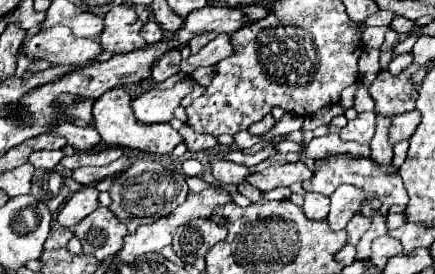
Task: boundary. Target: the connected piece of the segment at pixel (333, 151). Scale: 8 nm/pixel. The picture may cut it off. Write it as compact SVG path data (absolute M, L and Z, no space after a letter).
M327 133L323 137L315 137L311 139L307 145L301 147L299 155L301 157L309 157L309 159L325 159L331 155L343 155L343 153L351 153L351 155L371 155L369 145L361 145L361 143L351 143L351 141L343 141L337 133Z

